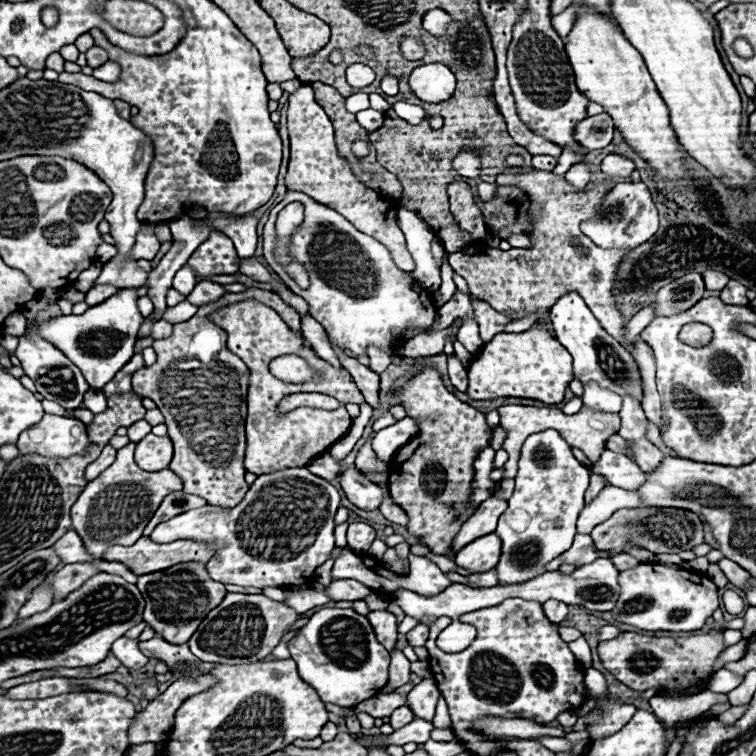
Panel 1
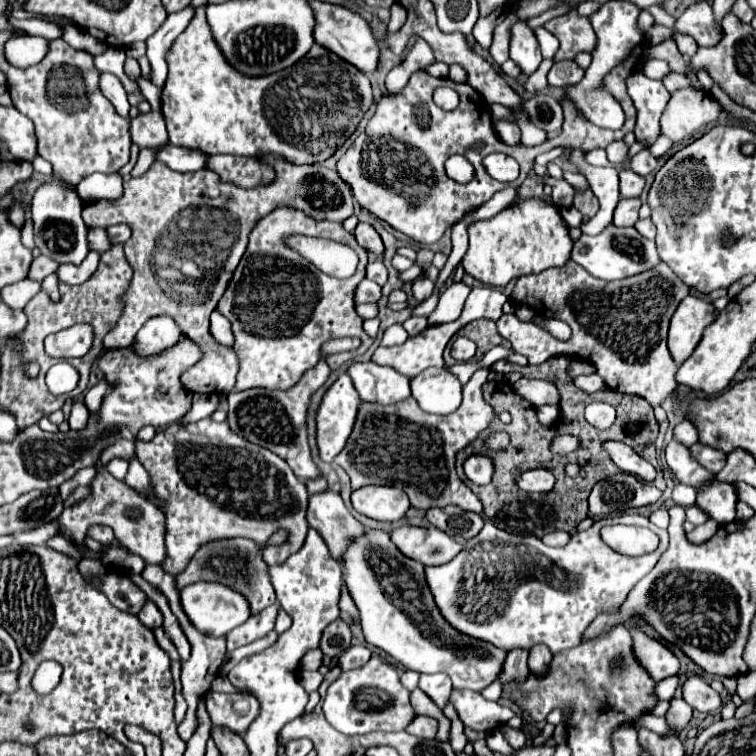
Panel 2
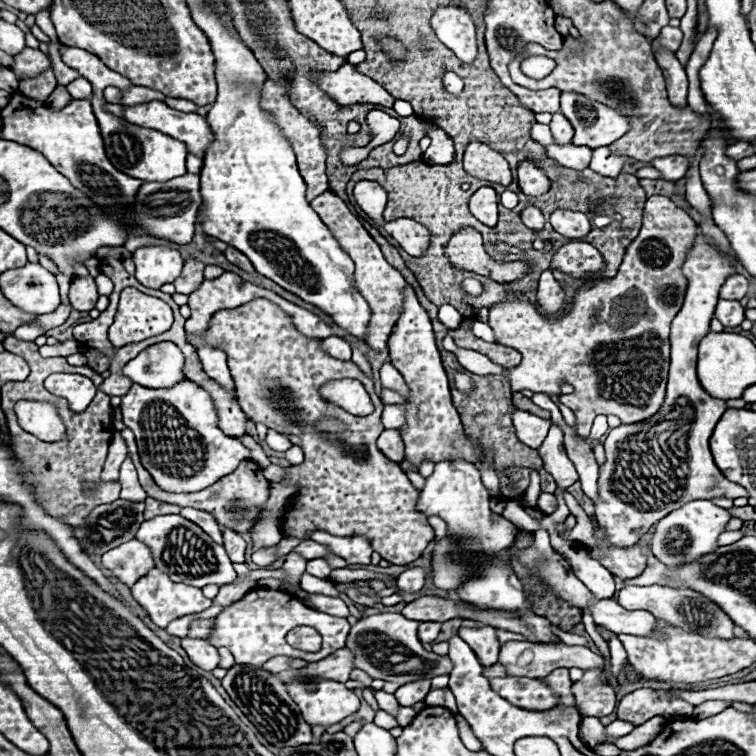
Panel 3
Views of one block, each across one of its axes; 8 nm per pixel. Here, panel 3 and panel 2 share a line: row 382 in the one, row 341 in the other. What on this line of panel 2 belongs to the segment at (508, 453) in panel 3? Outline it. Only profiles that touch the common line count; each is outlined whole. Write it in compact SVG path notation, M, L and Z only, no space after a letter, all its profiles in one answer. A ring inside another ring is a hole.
M474 320L470 324L466 324L466 328L462 328L458 332L458 336L466 336L470 340L474 340L478 344L478 352L476 356L472 358L474 362L476 360L482 360L482 356L494 348L494 346L504 346L504 348L510 348L510 342L504 340L498 330L496 330L496 324L490 322L490 320Z

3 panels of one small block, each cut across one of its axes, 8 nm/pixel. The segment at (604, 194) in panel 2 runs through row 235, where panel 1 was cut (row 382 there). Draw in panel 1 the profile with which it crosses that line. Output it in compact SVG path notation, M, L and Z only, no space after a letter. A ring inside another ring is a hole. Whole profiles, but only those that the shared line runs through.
M596 382L584 384L582 400L586 406L596 408L596 410L604 410L604 412L620 412L620 406L622 406L622 398L616 392L606 390L606 388L598 386Z

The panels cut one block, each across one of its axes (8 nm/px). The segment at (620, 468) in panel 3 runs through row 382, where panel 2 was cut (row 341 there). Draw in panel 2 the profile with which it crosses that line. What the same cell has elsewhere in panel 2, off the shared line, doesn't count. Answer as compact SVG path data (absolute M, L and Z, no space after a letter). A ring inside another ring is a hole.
M686 296L682 304L678 304L668 330L668 350L678 366L694 352L704 328L710 326L716 316L718 310L698 296Z

